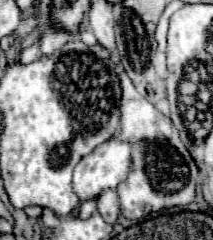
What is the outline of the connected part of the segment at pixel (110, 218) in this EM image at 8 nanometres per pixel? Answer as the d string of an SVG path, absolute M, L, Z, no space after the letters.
M112 189L102 191L102 193L96 197L96 209L98 209L98 213L102 215L102 219L106 219L106 223L116 223L118 213L120 213L116 191L112 191Z

